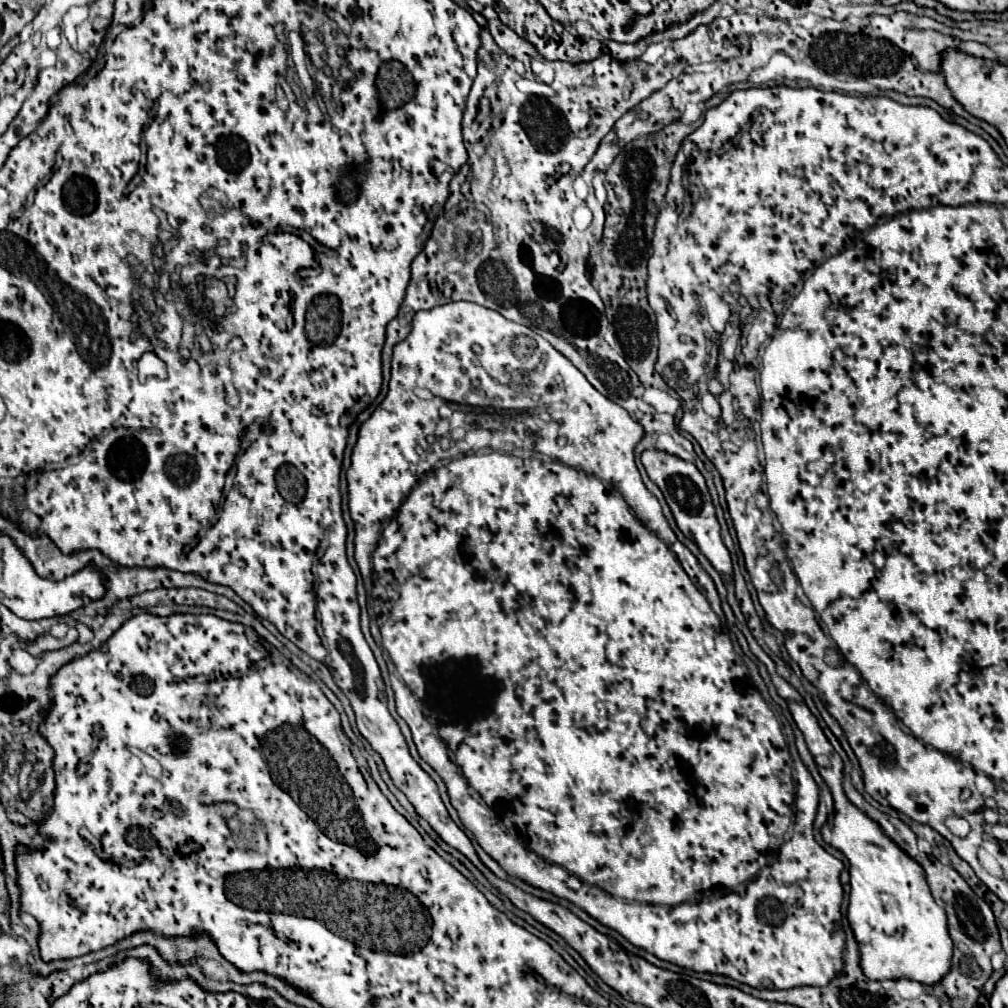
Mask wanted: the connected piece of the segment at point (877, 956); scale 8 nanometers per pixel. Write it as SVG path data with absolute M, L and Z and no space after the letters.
M731 578L725 580L727 589L727 602L739 621L739 630L745 634L751 652L767 666L767 672L779 692L781 698L787 700L789 712L797 724L797 728L803 732L805 742L813 754L827 756L831 760L831 766L819 766L819 774L831 788L833 800L835 800L835 812L833 818L821 828L823 840L843 852L849 860L849 874L851 874L851 894L849 894L849 910L847 920L853 928L855 940L859 944L861 952L861 968L869 980L899 980L909 978L917 980L925 986L933 986L951 968L951 956L953 956L953 942L947 932L947 916L945 910L933 900L931 890L925 880L923 868L907 856L885 832L879 828L875 820L871 820L867 814L863 814L855 804L851 804L843 792L841 780L843 780L843 760L833 750L829 740L825 738L817 718L809 712L805 706L801 694L787 684L777 672L773 660L761 650L761 646L751 636L745 618L741 616L739 604L736 600L734 584Z

